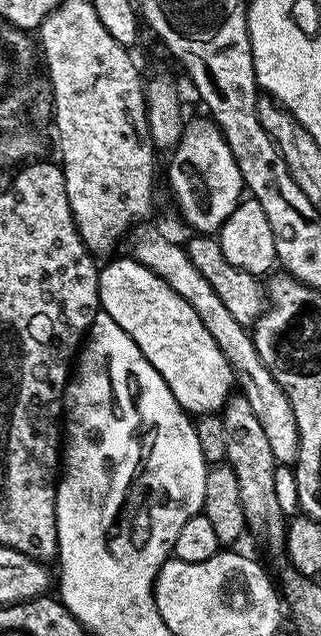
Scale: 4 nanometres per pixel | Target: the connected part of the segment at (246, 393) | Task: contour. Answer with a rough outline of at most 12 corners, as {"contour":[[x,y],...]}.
{"contour":[[151,225],[132,257],[199,314],[233,368],[278,465],[296,465],[299,430],[283,386],[263,366],[180,243]]}

